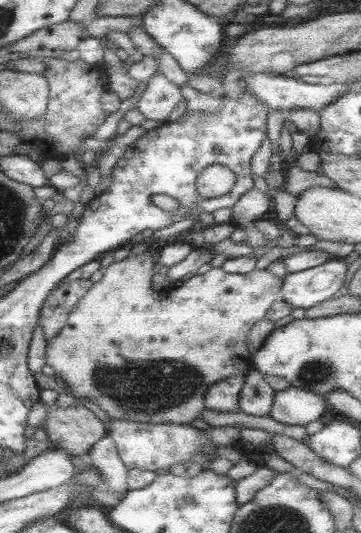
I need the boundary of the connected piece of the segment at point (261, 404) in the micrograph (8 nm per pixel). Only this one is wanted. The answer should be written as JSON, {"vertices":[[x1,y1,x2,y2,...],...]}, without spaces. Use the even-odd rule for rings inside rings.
{"vertices":[[253,370,246,379,240,392,238,400,239,411,241,413,265,417,270,414,272,402,274,399,274,391,264,375]]}

